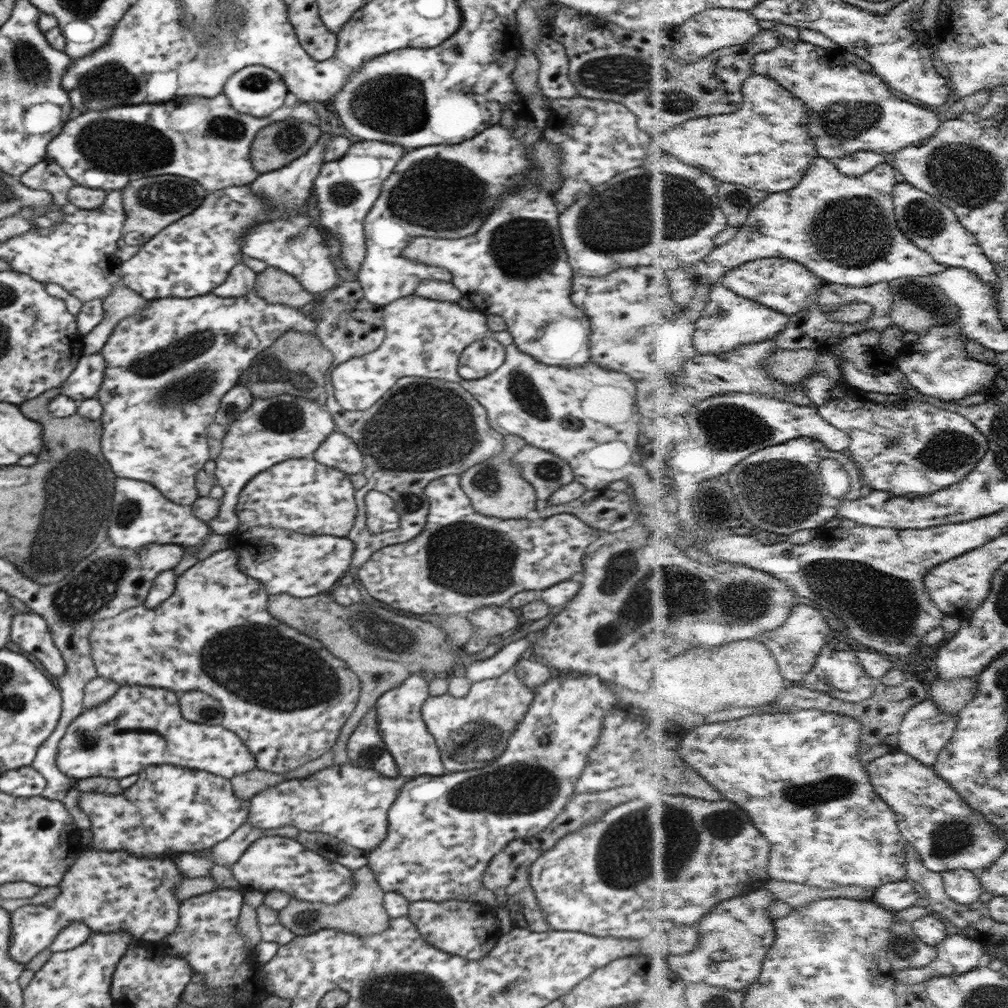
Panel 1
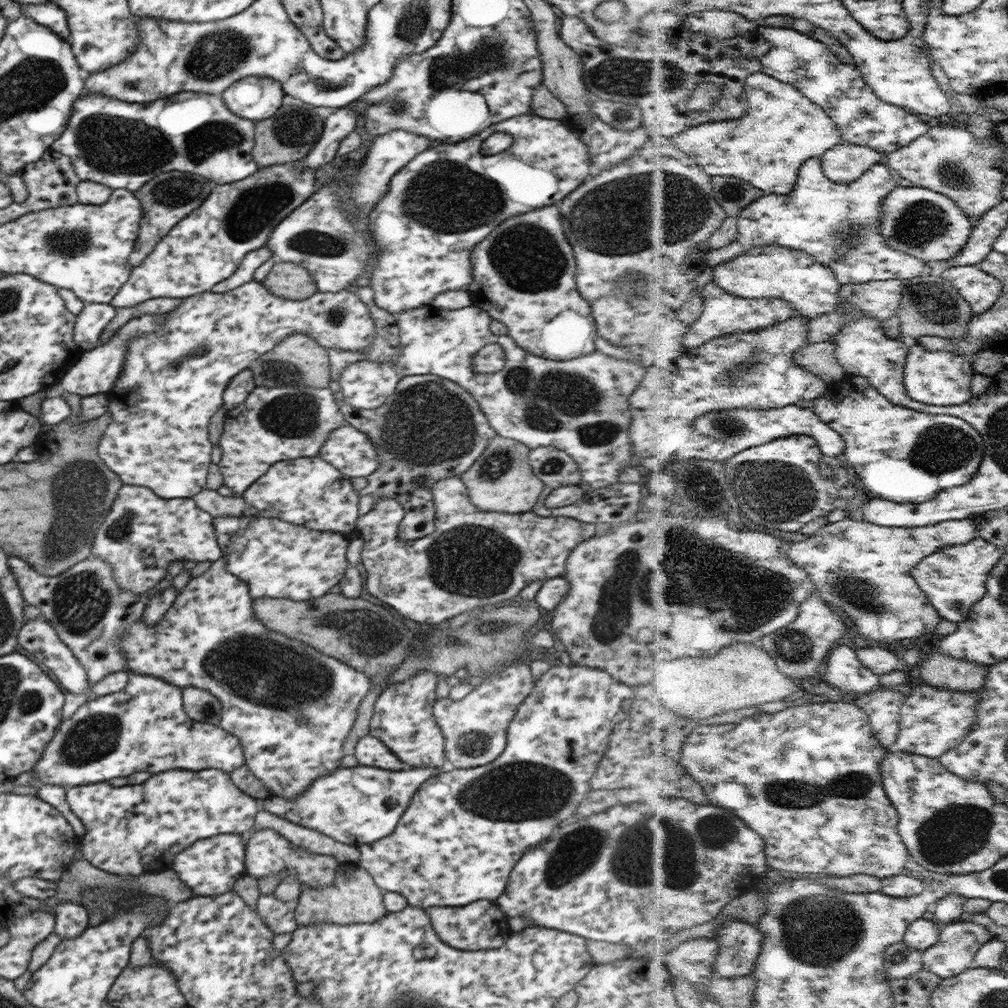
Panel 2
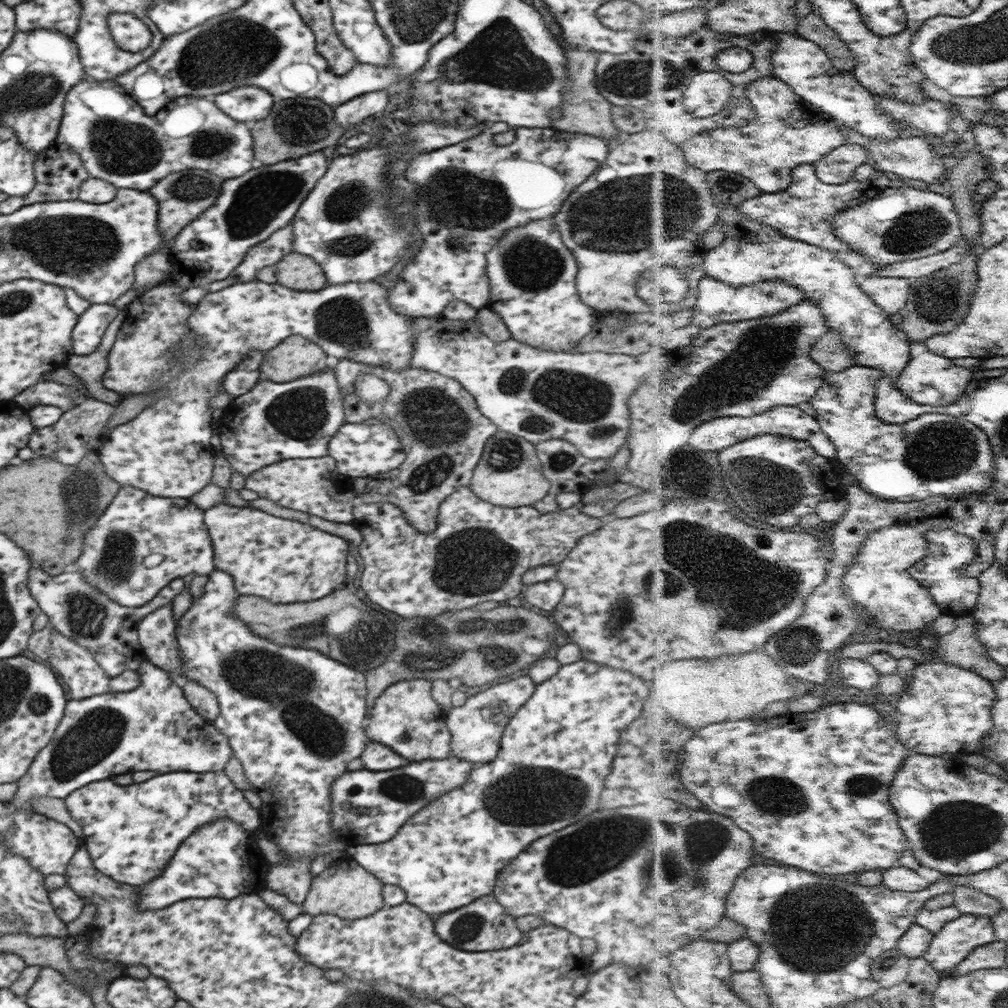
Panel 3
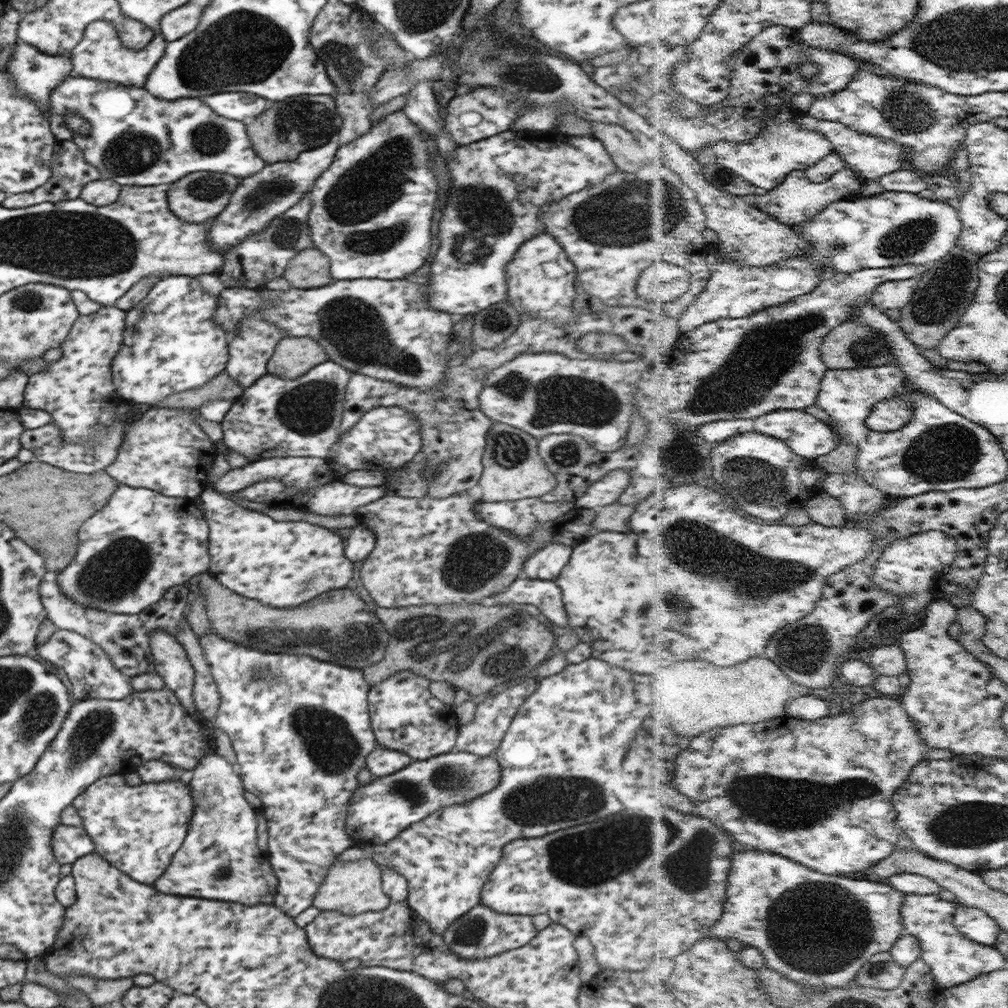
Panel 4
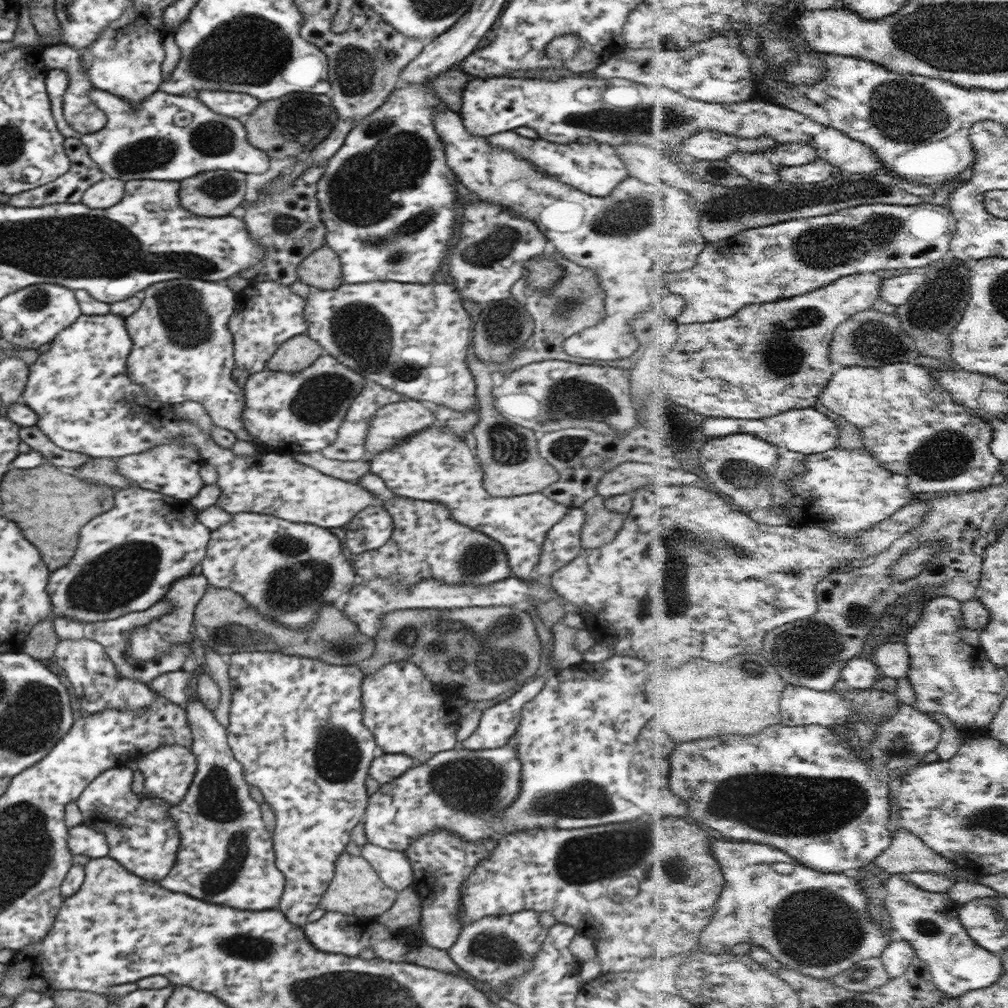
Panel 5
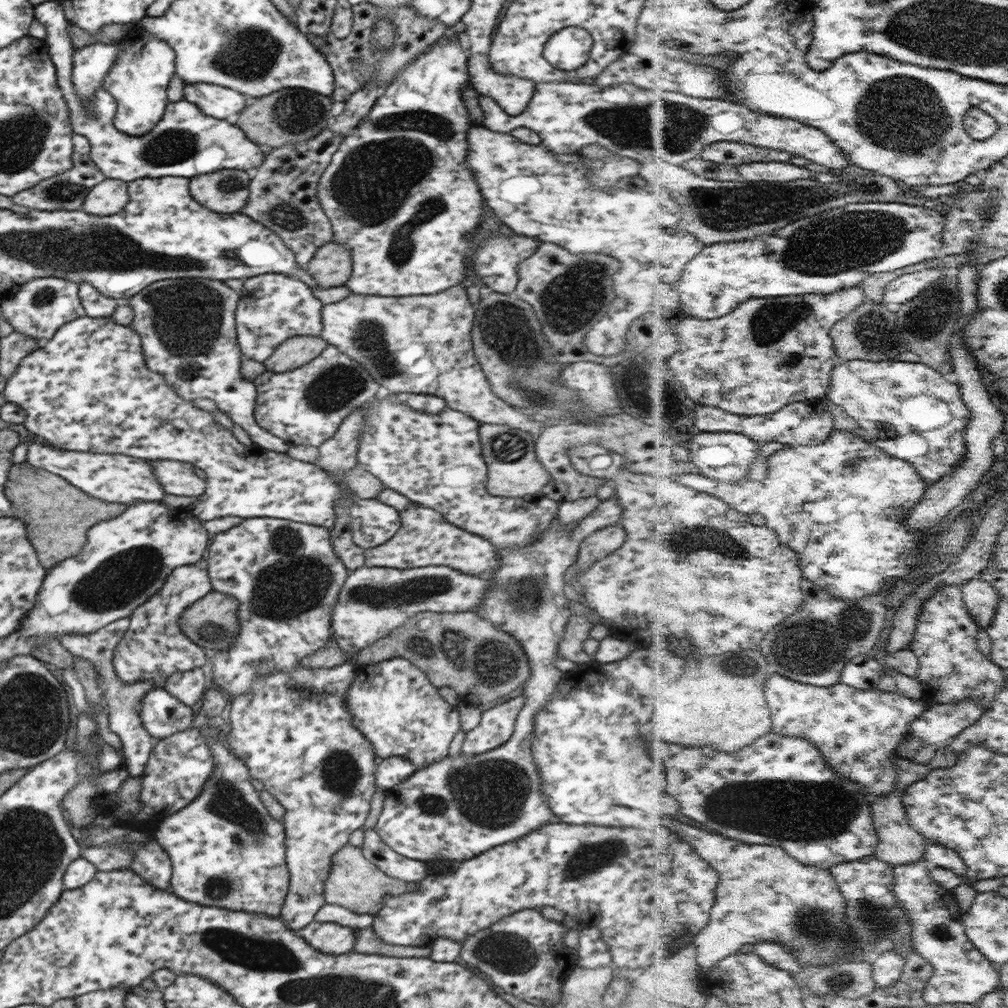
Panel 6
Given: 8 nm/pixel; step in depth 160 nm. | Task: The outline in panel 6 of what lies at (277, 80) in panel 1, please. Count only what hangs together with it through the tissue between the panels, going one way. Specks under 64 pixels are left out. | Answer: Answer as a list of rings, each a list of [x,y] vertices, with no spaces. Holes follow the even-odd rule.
[[[183,83],[182,94],[183,99],[196,104],[203,114],[219,120],[237,114],[245,108],[244,95],[215,84]]]

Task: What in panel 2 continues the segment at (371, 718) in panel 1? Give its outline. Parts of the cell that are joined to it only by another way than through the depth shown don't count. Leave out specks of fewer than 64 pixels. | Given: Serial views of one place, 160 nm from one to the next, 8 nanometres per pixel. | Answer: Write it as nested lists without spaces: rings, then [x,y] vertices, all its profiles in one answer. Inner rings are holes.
[[[369,734],[355,744],[352,755],[357,760],[357,764],[361,766],[382,768],[389,771],[399,771],[405,767],[405,764],[377,738],[371,737]]]

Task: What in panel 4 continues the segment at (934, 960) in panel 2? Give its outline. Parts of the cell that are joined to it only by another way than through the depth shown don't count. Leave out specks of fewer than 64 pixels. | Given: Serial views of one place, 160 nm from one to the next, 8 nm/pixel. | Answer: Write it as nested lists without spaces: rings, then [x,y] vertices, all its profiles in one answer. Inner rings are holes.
[[[958,905],[954,923],[967,938],[985,945],[995,946],[999,933],[1003,930],[988,912],[963,905]]]

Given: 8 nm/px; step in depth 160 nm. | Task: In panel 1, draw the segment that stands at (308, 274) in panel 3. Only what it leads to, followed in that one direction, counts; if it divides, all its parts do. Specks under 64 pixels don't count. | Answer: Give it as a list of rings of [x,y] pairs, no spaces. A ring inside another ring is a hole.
[[[272,267],[265,268],[265,270],[256,274],[252,289],[267,304],[284,304],[291,308],[300,309],[312,299],[311,292],[304,290],[297,280],[294,279],[294,276]]]

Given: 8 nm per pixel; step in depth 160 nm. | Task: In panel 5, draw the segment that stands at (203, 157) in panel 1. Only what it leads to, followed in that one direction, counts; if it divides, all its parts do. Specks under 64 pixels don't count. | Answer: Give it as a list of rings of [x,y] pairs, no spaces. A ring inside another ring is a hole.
[[[48,69],[44,87],[57,131],[64,138],[79,140],[89,159],[105,175],[117,180],[180,181],[205,171],[237,171],[261,174],[268,170],[269,158],[246,142],[246,132],[237,119],[211,112],[197,97],[165,94],[155,91],[138,103],[129,104],[120,96],[99,89],[87,93],[91,104],[103,112],[106,124],[97,132],[81,135],[63,118],[62,96],[68,85],[68,74]]]

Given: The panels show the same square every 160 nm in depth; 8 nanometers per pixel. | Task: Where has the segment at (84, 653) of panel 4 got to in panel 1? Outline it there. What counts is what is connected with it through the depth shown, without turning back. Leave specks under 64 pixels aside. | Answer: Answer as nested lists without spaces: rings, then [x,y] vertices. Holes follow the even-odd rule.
[[[32,612],[13,613],[9,632],[11,641],[19,650],[31,654],[41,666],[55,678],[65,672],[65,662],[60,652],[53,646],[45,620]]]

